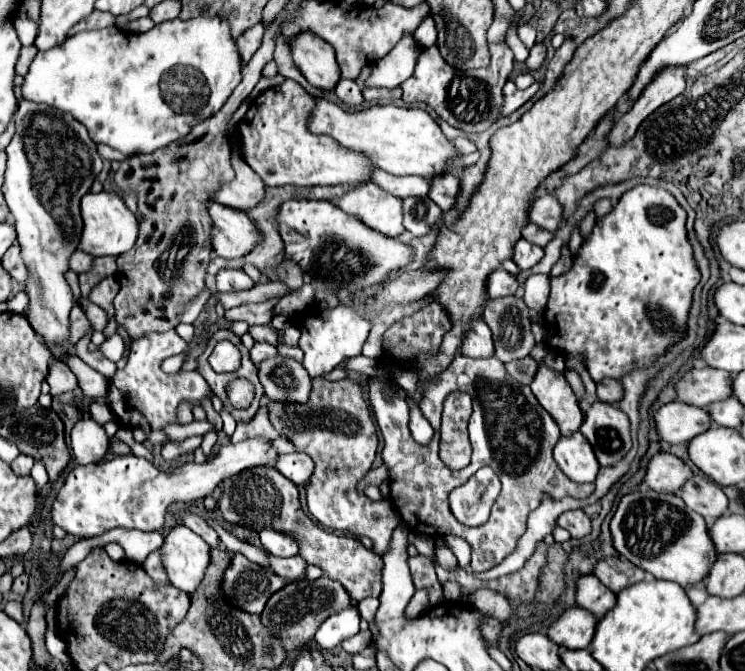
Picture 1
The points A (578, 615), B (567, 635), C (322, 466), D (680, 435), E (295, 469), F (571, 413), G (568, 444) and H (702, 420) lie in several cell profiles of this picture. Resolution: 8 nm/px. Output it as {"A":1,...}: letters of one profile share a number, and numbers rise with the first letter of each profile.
{"A":1,"B":1,"C":2,"D":3,"E":4,"F":5,"G":6,"H":3}

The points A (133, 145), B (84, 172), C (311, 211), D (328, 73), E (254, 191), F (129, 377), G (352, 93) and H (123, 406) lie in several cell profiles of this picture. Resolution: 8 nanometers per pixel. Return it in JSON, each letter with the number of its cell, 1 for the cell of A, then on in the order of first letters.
{"A":1,"B":2,"C":3,"D":4,"E":5,"F":6,"G":7,"H":6}

